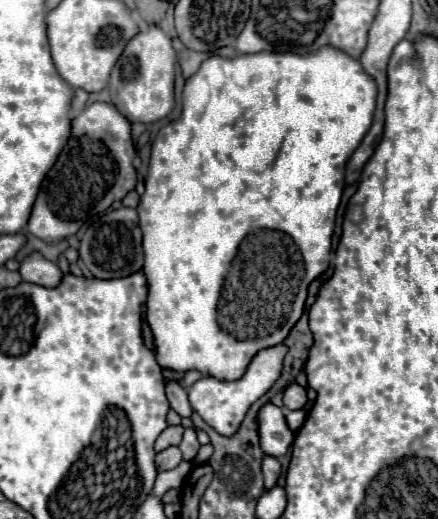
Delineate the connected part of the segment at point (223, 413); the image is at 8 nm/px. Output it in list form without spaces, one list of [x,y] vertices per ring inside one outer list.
[[[277,344],[277,346],[271,346],[271,348],[265,348],[265,350],[257,352],[253,356],[251,364],[247,366],[245,374],[239,380],[217,380],[213,376],[203,376],[201,380],[197,380],[187,390],[191,408],[195,412],[199,412],[199,416],[207,424],[211,424],[219,434],[231,436],[231,432],[235,432],[235,428],[239,428],[239,420],[243,420],[243,416],[247,414],[249,406],[257,398],[261,398],[275,384],[275,380],[279,378],[285,354],[287,354],[287,346],[285,344]]]

